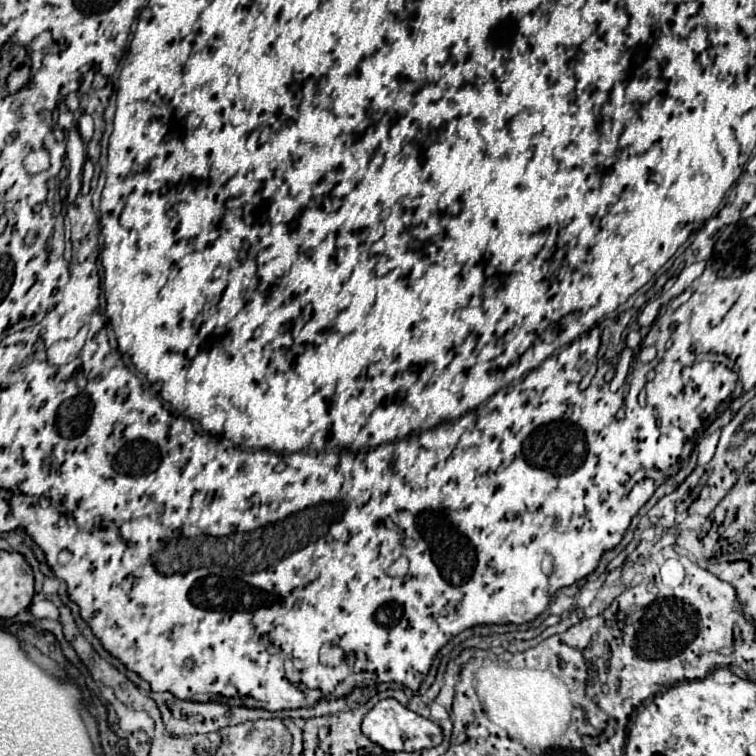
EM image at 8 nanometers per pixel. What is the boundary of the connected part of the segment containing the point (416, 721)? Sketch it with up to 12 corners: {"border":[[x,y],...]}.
{"border":[[395,698],[379,700],[361,730],[393,752],[417,752],[443,740],[435,722]]}

